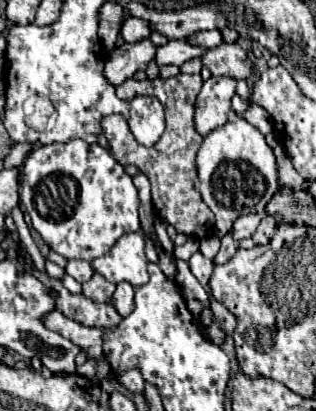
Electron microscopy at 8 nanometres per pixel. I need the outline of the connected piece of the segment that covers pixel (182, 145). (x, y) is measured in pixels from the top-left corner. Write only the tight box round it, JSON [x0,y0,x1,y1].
[100,73,214,239]

